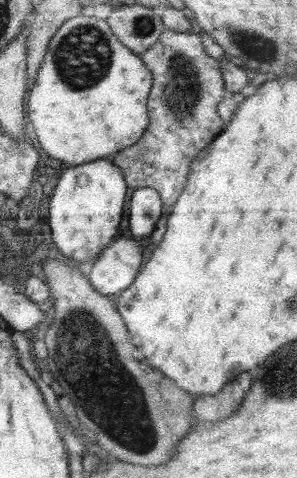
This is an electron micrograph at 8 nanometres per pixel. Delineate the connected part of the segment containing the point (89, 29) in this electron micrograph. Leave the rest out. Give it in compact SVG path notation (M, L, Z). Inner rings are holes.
M72 17L65 21L52 37L44 60L36 72L26 111L40 147L50 157L60 159L62 165L77 166L134 145L148 126L146 97L153 77L148 66L128 47L124 47L112 33L108 22L95 17Z

